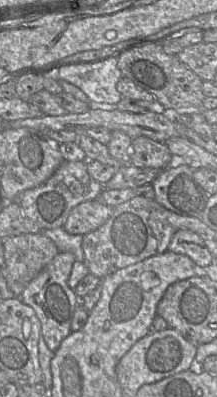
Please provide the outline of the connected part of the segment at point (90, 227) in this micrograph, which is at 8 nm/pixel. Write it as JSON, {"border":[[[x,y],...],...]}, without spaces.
{"border":[[[97,199],[82,202],[70,211],[63,228],[69,234],[85,235],[105,224],[112,213],[112,206]]]}

